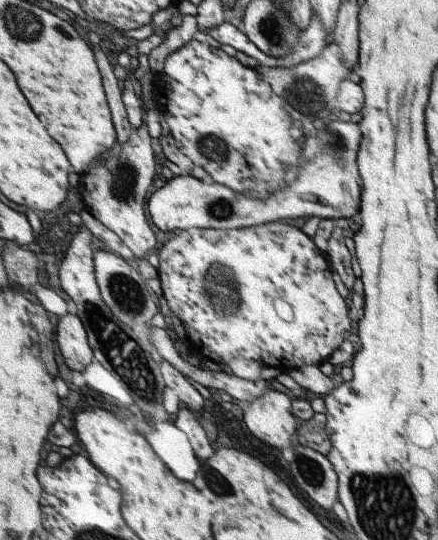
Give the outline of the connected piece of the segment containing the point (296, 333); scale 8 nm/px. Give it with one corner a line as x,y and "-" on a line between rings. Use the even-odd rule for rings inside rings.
275,221
247,229
185,229
175,239
165,243
159,250
158,256
160,257
159,279
162,283
163,295
169,301
170,309
185,325
192,342
200,344
202,350
211,357
213,362
229,364
236,357
244,357
245,359
261,360
266,365
280,369
285,374
286,371
297,369
302,365
319,366
319,363
323,363
334,350
341,346
343,341
348,339
349,333
351,333
351,319
347,315
347,305
335,287
327,259
317,249
313,239
307,237
303,231
299,231
299,228

